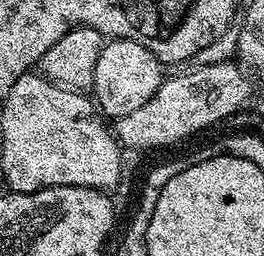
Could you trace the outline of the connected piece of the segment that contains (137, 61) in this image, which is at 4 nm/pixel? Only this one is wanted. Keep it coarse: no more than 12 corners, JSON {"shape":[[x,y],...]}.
{"shape":[[109,39],[90,89],[105,117],[146,106],[166,78],[146,46]]}

